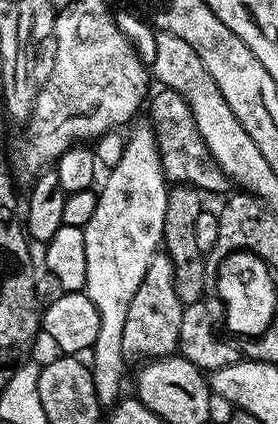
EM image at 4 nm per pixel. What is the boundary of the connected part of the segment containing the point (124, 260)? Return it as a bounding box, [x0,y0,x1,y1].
[84,127,168,406]

